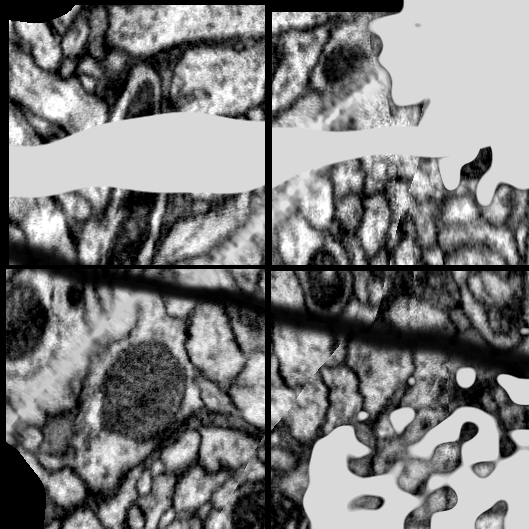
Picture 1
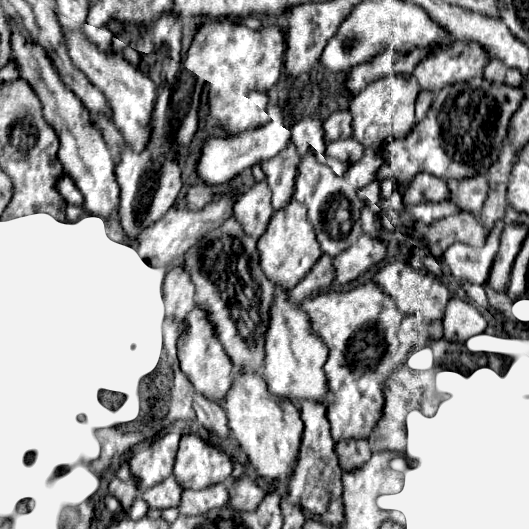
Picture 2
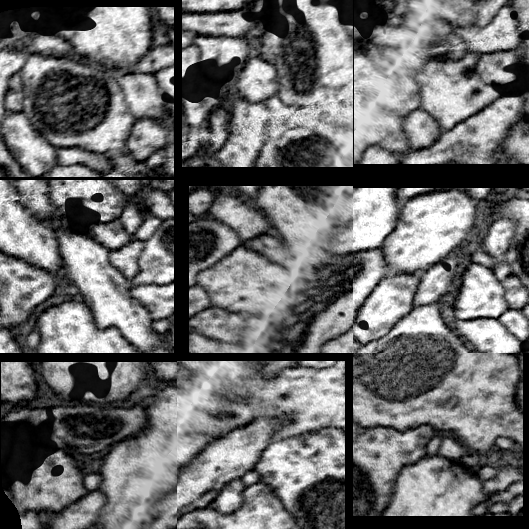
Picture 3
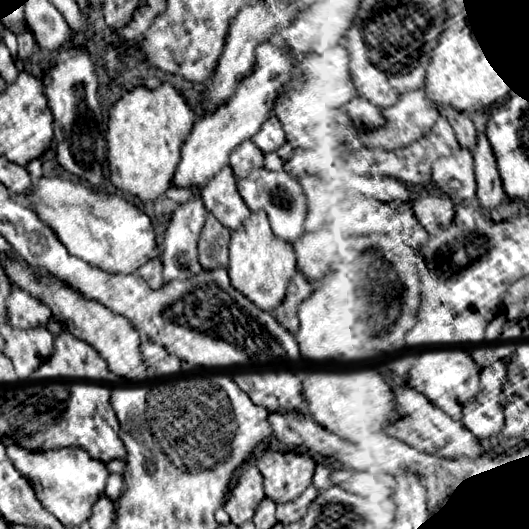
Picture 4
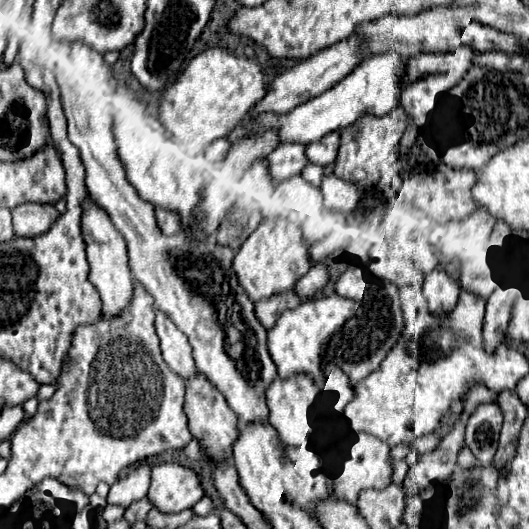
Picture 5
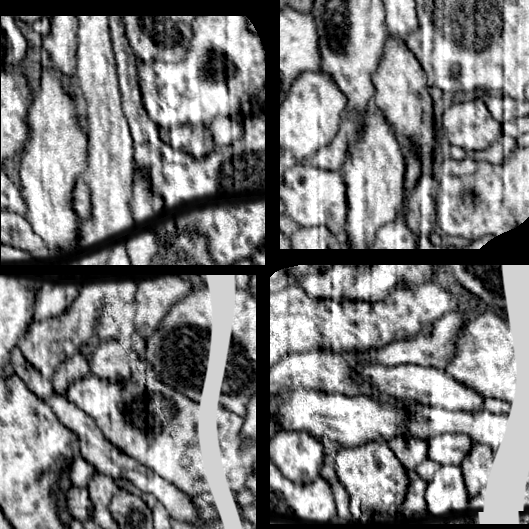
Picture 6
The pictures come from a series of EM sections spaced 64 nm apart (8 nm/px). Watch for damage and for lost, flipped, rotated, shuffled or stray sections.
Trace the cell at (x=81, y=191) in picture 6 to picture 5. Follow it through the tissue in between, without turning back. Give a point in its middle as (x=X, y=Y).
(x=169, y=222)

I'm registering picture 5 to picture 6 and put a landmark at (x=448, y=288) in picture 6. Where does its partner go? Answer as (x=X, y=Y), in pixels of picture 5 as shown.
(x=215, y=22)

